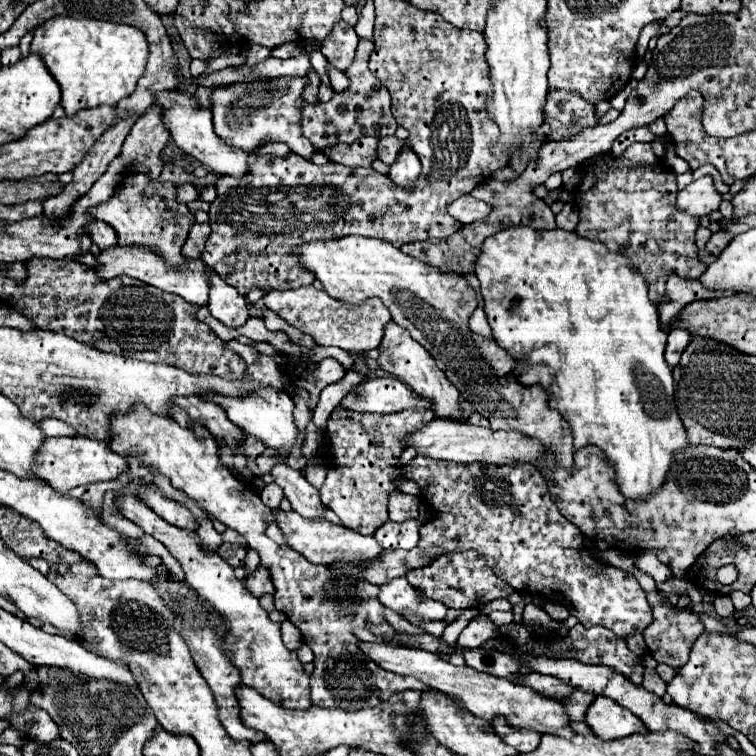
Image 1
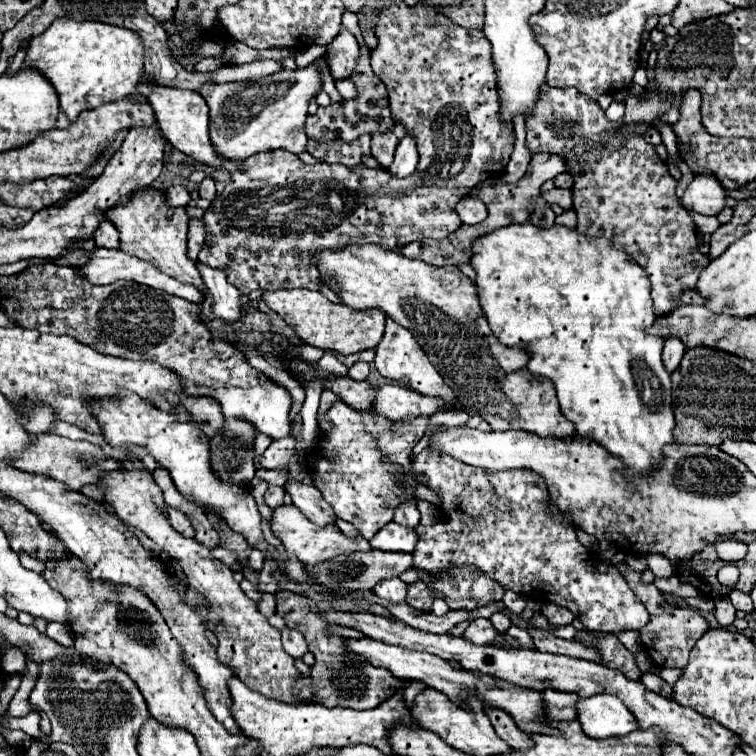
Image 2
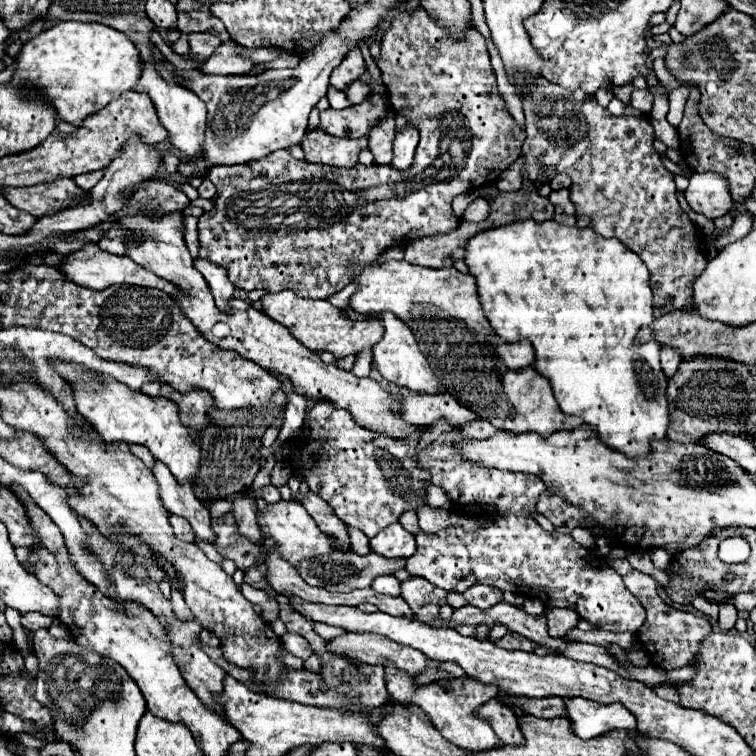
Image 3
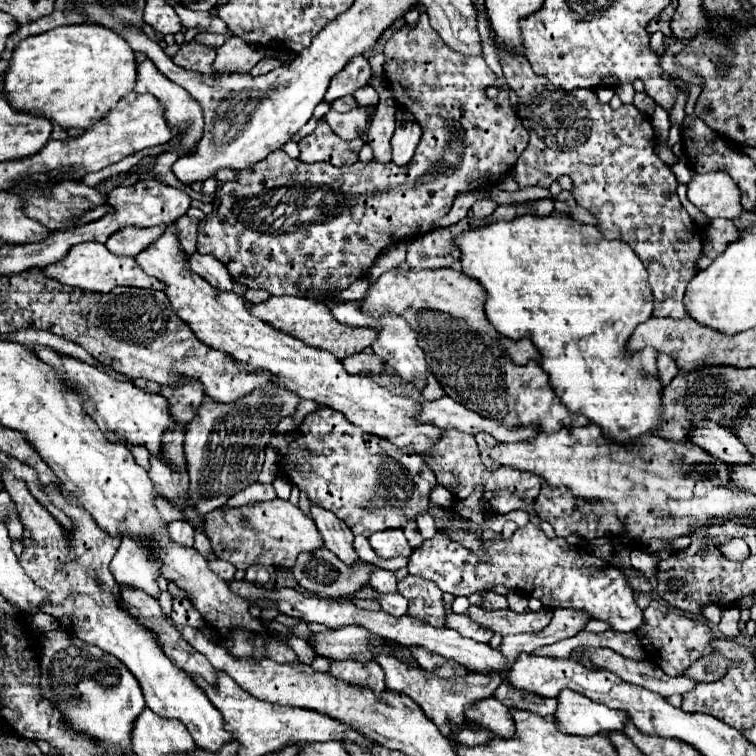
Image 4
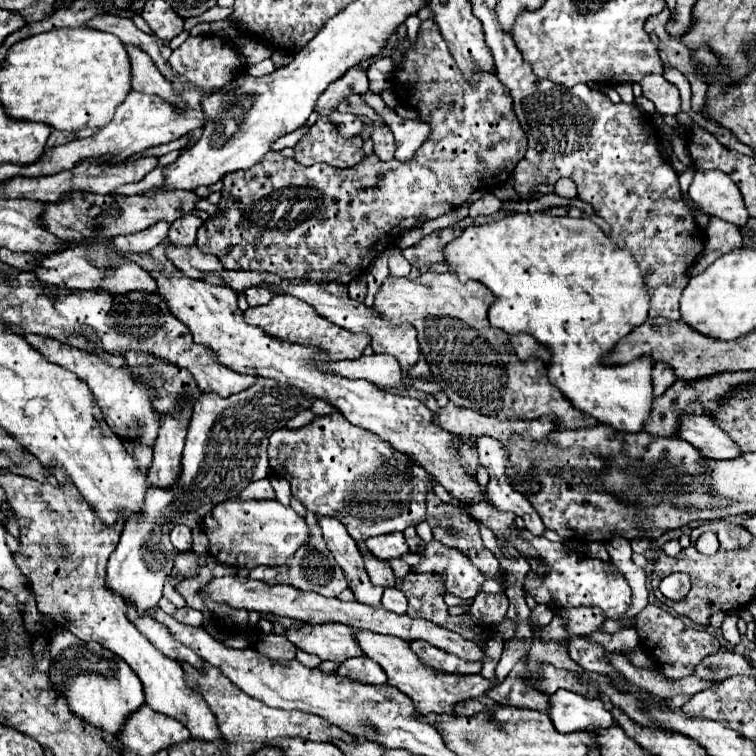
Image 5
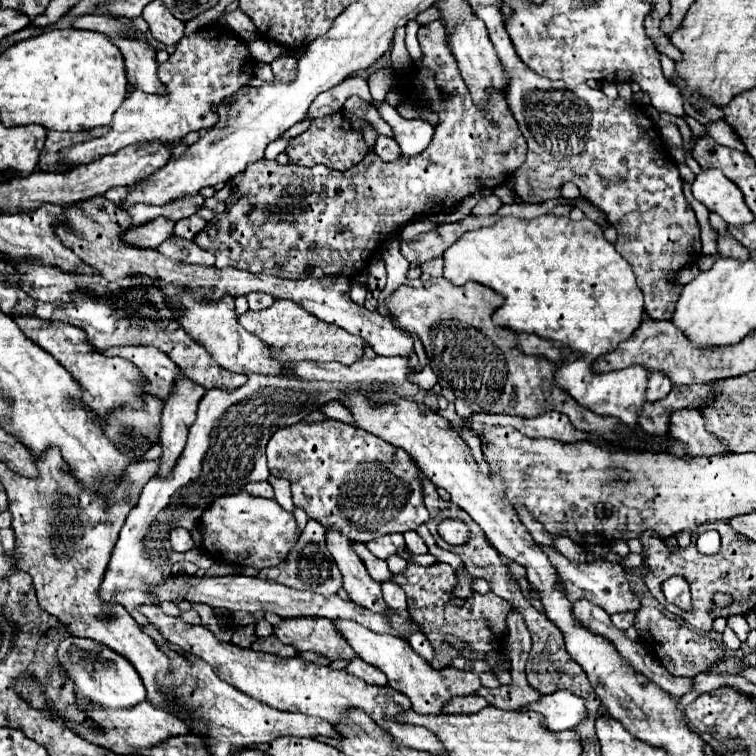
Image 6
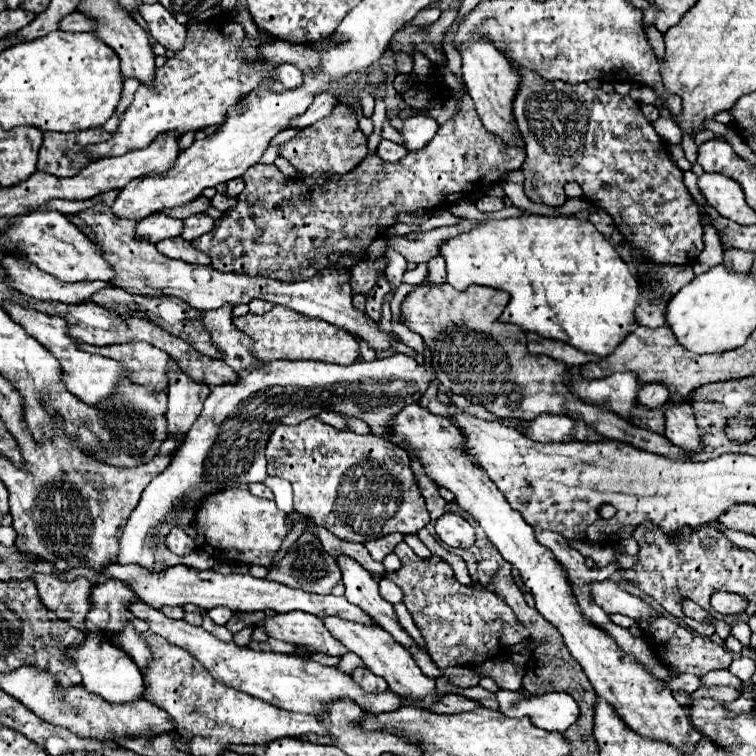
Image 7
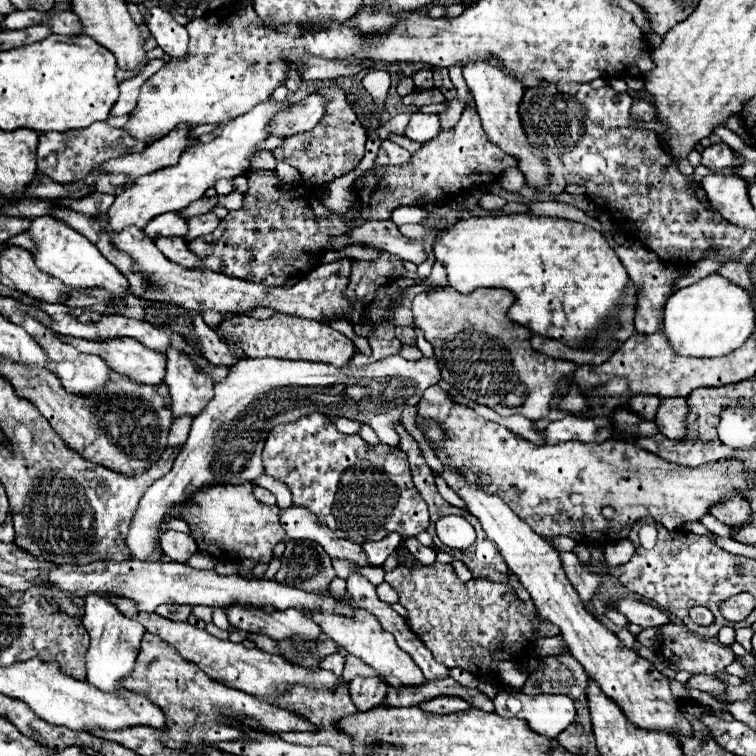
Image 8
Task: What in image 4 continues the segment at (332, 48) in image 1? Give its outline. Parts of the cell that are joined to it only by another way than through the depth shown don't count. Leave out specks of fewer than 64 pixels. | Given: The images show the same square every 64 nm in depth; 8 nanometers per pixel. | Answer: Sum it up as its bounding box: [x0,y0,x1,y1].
[324,56,370,104]

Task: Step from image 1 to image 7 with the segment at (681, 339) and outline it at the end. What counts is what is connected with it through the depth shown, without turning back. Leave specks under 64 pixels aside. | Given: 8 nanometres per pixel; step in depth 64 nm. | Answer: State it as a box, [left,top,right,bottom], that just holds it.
[638,384,670,408]

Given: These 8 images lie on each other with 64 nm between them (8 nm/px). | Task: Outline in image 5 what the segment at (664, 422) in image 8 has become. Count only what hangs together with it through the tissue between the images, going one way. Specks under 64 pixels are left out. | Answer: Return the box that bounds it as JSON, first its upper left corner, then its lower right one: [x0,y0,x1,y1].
[676,416,742,460]

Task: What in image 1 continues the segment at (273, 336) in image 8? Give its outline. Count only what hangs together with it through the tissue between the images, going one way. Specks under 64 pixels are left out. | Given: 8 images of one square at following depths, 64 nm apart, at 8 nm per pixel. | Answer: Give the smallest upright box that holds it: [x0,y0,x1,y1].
[262,286,392,352]

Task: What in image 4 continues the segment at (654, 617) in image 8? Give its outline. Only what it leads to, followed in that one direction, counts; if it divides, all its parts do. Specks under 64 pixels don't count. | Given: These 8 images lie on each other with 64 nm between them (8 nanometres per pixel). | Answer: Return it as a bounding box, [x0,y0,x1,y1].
[408,526,642,632]

